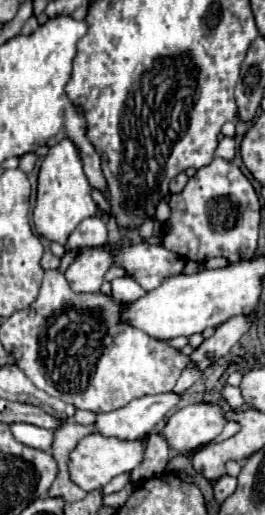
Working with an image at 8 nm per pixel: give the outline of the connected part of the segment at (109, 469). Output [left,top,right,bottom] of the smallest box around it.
[68,433,146,491]

